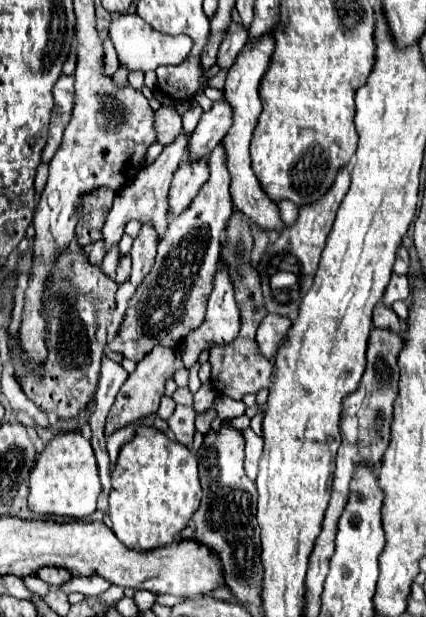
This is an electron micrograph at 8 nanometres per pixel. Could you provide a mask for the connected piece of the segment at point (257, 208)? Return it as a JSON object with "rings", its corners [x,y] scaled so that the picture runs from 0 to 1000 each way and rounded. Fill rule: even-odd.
{"rings":[[[641,52],[613,58],[594,75],[575,75],[552,104],[533,117],[533,133],[528,133],[528,162],[538,165],[547,178],[547,204],[538,207],[533,220],[523,224],[523,240],[533,246],[533,276],[542,282],[542,321],[547,331],[570,340],[570,347],[608,363],[617,373],[660,373],[664,360],[655,353],[650,331],[617,311],[599,279],[589,276],[589,256],[585,256],[585,230],[589,217],[603,204],[603,191],[613,185],[613,162],[608,162],[608,130],[617,126],[617,117],[627,117],[627,104],[636,97],[641,84]]]}

